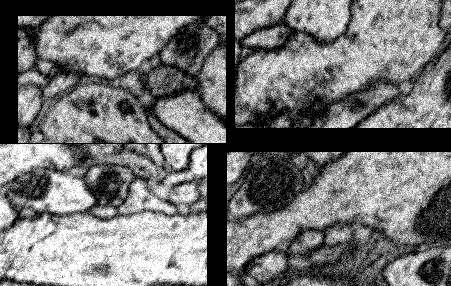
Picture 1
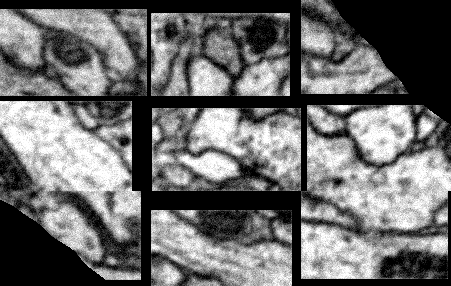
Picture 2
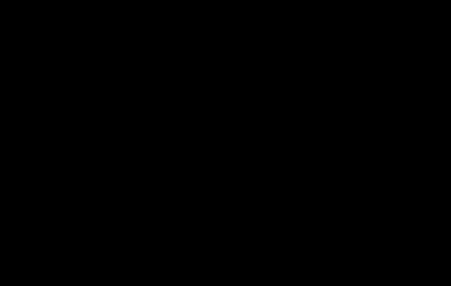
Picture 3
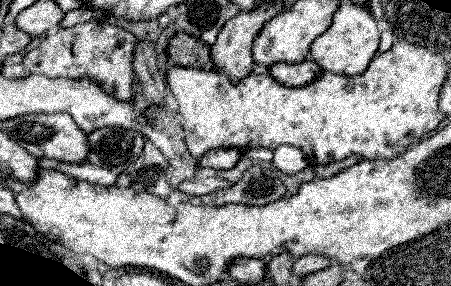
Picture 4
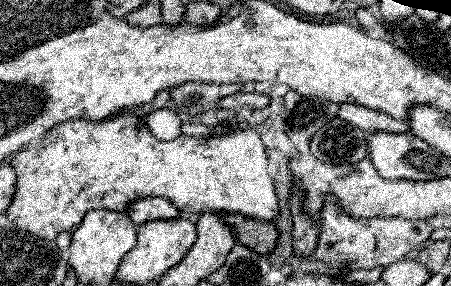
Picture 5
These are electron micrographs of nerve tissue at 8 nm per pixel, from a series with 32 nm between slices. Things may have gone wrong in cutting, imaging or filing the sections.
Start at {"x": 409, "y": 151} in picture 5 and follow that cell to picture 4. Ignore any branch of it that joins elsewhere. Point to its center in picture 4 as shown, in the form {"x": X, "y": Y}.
{"x": 55, "y": 136}

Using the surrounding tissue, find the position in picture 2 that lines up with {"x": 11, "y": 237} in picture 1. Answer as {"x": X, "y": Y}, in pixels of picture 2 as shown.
{"x": 20, "y": 72}

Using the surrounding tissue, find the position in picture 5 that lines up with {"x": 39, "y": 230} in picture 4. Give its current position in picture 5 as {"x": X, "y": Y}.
{"x": 414, "y": 62}

